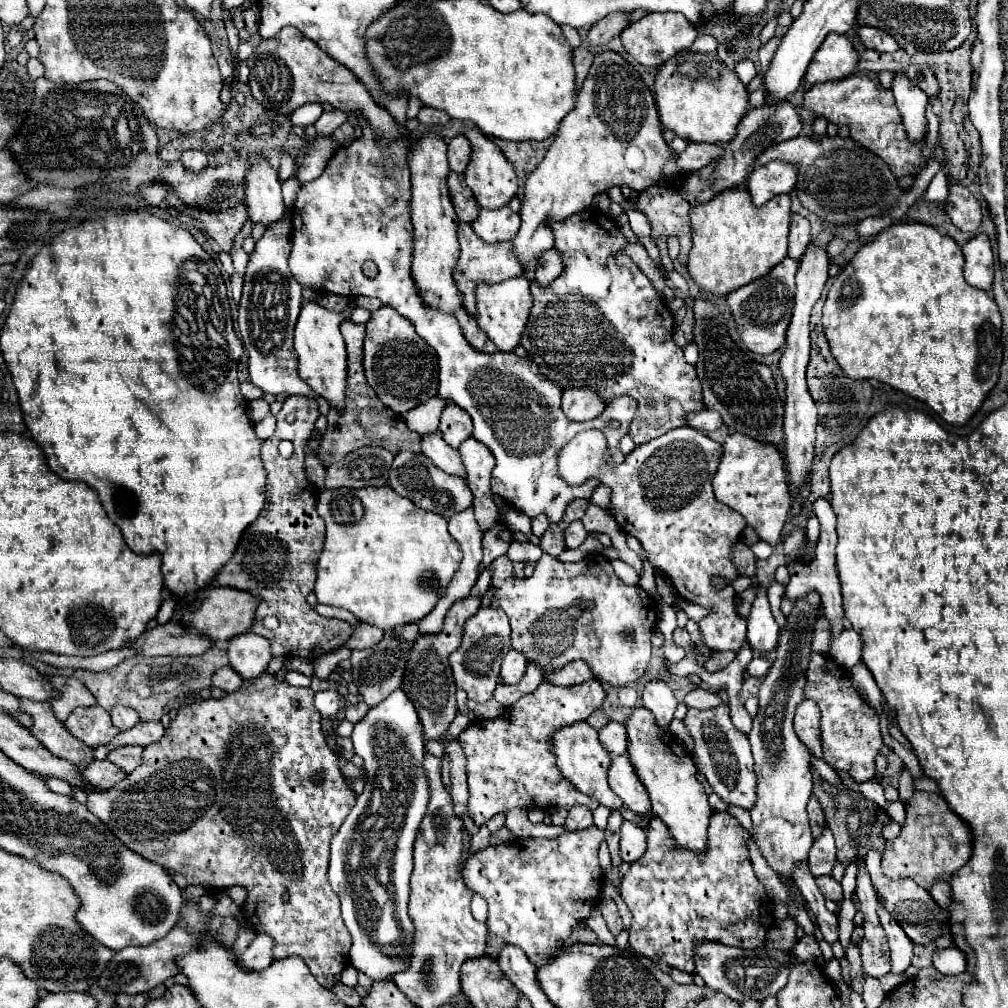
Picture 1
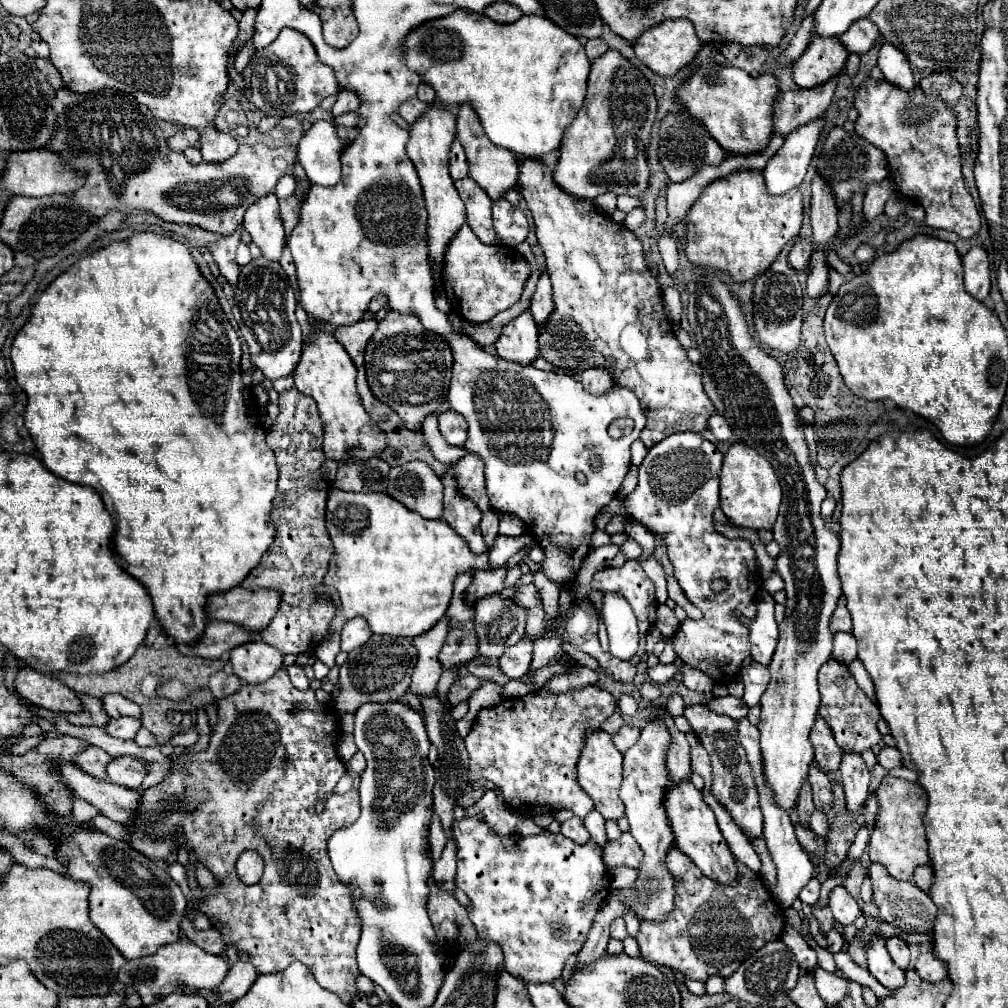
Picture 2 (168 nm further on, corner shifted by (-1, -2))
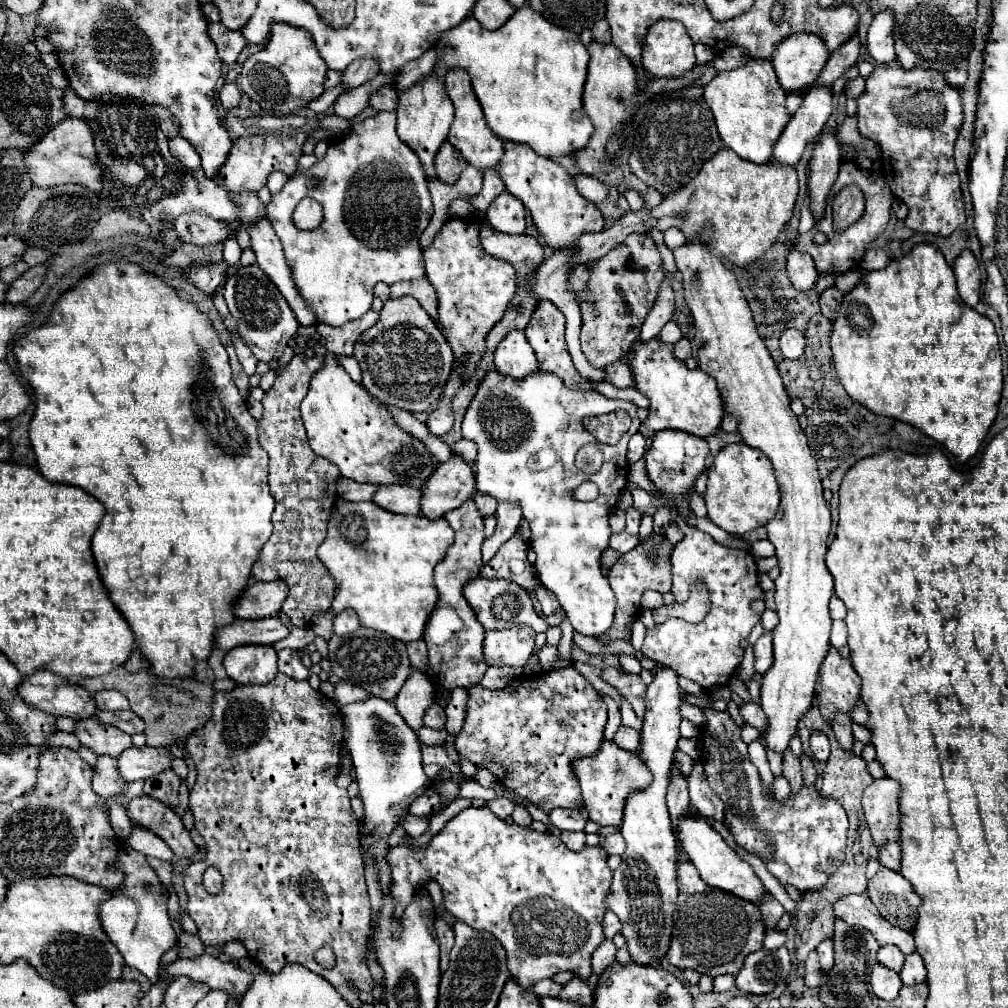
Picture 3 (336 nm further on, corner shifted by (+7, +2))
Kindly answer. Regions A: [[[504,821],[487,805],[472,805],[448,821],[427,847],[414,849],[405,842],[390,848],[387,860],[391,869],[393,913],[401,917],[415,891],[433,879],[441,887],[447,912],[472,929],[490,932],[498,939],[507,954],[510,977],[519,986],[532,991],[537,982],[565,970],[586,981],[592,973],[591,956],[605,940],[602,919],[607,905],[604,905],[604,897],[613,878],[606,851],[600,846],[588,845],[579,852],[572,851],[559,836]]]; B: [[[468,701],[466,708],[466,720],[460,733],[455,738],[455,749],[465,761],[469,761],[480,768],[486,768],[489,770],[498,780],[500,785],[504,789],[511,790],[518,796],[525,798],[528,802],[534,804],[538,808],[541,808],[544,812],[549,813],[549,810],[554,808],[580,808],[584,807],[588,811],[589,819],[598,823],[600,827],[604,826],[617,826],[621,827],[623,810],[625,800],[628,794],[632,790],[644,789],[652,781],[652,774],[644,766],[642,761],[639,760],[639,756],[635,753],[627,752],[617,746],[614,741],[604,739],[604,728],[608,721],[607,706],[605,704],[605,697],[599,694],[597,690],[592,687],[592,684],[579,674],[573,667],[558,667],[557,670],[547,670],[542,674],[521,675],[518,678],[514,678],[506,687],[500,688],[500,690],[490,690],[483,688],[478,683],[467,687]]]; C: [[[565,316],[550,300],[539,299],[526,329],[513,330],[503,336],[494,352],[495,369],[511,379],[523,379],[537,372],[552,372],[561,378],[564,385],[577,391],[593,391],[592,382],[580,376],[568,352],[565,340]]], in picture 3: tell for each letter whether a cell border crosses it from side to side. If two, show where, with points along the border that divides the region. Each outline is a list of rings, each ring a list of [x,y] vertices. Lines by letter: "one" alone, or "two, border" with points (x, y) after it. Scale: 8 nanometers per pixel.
A: one
B: two, border (603, 738), (597, 750), (589, 755), (579, 756), (571, 763), (583, 806)
C: two, border (524, 331), (524, 335), (534, 352), (539, 368)

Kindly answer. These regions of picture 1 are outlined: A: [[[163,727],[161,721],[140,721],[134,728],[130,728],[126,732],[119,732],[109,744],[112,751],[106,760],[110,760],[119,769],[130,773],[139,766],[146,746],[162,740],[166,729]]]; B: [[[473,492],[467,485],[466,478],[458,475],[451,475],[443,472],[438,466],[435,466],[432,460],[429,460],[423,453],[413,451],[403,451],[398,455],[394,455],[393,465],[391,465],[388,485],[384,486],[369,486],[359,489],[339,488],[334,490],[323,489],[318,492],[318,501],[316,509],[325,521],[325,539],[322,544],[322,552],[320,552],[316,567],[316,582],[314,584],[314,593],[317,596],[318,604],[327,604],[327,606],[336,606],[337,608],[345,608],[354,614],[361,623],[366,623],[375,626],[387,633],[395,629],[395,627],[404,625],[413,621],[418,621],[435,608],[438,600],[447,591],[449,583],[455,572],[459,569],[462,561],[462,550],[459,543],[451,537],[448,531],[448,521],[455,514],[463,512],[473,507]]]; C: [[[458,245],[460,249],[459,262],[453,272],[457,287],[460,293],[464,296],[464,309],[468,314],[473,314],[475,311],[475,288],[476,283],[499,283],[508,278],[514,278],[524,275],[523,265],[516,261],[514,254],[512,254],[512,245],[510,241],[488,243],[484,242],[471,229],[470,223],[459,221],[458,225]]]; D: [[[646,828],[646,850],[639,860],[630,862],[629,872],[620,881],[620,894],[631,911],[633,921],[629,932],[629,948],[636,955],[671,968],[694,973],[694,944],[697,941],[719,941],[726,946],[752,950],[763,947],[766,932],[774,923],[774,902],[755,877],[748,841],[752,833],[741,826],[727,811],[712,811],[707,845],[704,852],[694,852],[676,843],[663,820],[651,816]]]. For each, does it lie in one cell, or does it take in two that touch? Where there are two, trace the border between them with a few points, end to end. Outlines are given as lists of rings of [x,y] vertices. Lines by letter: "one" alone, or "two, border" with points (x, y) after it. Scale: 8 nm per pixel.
A: two, border (143, 749), (139, 745), (122, 745), (112, 750)
B: two, border (387, 485), (424, 509), (435, 511), (448, 520)
C: one
D: one

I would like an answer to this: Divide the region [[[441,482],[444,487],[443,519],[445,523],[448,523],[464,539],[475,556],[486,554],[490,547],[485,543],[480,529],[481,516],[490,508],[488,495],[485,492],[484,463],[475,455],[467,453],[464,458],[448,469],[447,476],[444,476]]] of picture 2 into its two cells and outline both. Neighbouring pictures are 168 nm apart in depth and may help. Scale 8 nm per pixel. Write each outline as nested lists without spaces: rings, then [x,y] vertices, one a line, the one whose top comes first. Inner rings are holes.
[[[467,453],[452,467],[457,492],[465,496],[465,499],[472,500],[482,513],[487,512],[490,507],[488,495],[485,492],[484,463],[481,459]]]
[[[453,467],[448,469],[447,476],[441,479],[443,492],[443,519],[461,538],[464,539],[470,551],[475,556],[487,553],[487,546],[481,534],[480,522],[482,512],[472,500],[457,492],[457,486],[453,481]]]

